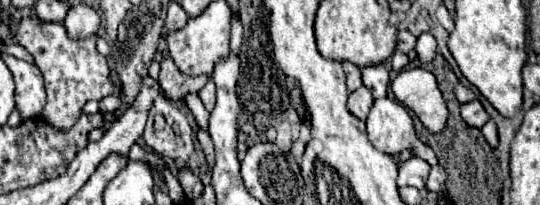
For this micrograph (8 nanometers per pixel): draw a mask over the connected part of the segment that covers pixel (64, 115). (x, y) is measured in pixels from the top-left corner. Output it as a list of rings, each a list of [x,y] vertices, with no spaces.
[[[28,16],[22,18],[22,22],[18,24],[16,42],[26,46],[44,76],[48,102],[44,106],[42,118],[48,124],[60,130],[68,130],[76,124],[78,116],[82,114],[82,106],[88,100],[100,100],[112,94],[114,84],[110,80],[110,68],[106,58],[96,50],[96,36],[88,36],[84,40],[70,40],[64,24],[42,22],[34,16]]]

